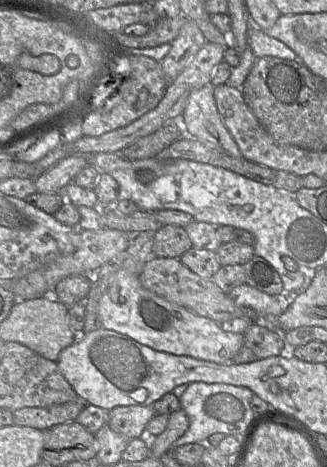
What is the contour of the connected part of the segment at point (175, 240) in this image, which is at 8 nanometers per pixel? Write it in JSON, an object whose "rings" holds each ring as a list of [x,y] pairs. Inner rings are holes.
{"rings":[[[162,225],[154,232],[154,256],[180,258],[191,247],[192,242],[184,227]]]}

